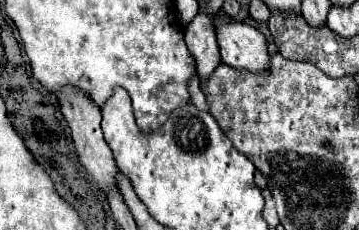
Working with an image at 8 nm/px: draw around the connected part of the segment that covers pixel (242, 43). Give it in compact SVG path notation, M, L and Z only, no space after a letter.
M229 17L215 35L223 63L249 71L263 71L269 67L267 41L255 27Z

